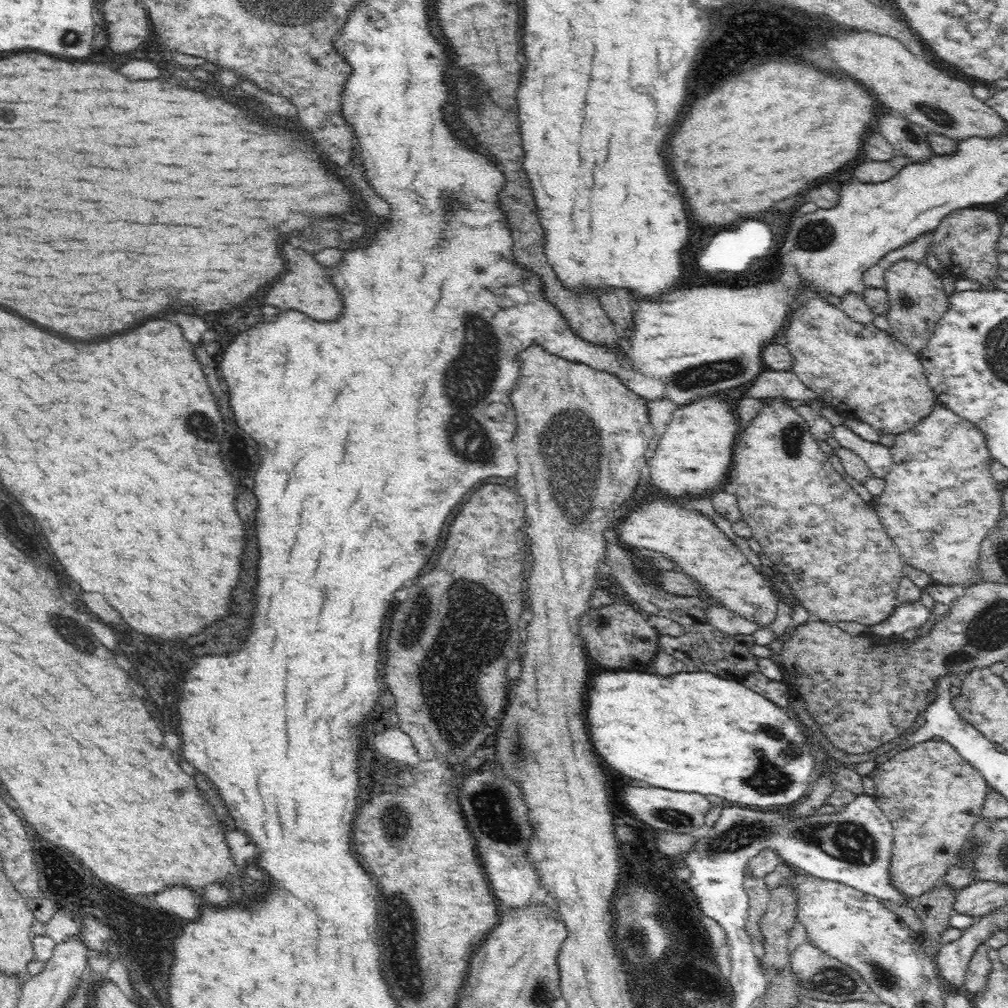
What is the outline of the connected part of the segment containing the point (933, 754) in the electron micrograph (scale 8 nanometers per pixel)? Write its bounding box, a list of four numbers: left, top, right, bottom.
[871,741,988,906]

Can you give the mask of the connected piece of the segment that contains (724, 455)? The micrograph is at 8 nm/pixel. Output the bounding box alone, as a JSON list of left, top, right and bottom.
[650,398,741,498]

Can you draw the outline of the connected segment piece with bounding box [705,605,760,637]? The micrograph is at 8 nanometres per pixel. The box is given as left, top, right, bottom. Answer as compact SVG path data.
M710 606L705 608L706 621L720 633L731 636L754 635L760 627L750 620L742 618L724 606Z

